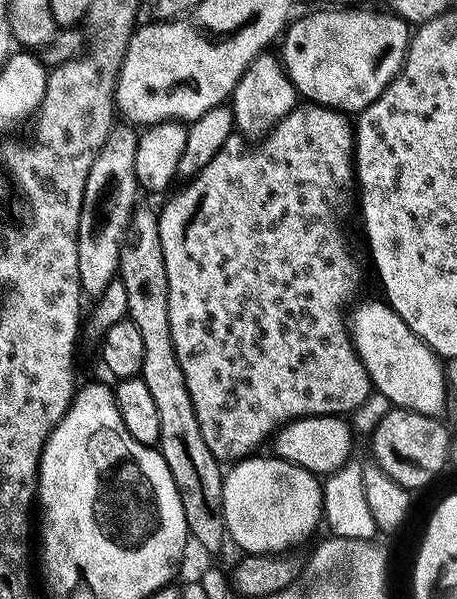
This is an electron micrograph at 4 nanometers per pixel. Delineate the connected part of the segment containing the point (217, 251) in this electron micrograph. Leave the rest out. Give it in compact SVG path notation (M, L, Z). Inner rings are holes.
M313 103L306 107L294 108L286 117L281 118L255 144L258 145L255 149L244 136L229 137L212 163L189 178L179 193L171 192L165 198L166 206L158 213L160 247L164 247L164 267L168 271L168 323L172 327L172 343L176 347L180 371L184 371L184 383L200 423L200 432L204 434L204 443L208 443L208 451L216 455L219 463L237 463L257 454L261 450L258 448L262 441L269 442L283 425L298 418L349 415L353 409L360 408L372 394L370 376L354 349L348 328L348 310L362 285L362 273L358 270L357 259L350 254L334 222L334 200L338 197L338 189L352 181L354 131L351 122L346 122L349 120L341 112Z

